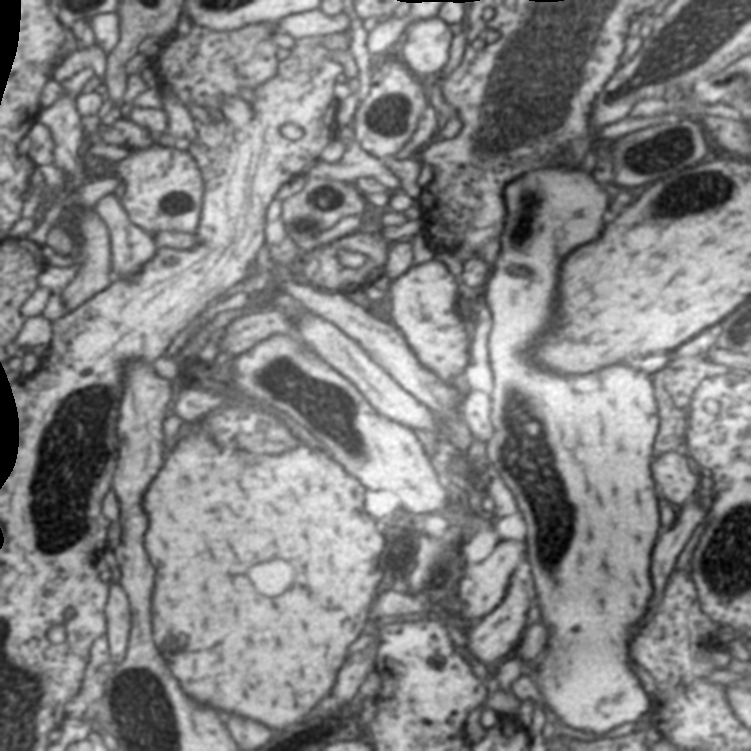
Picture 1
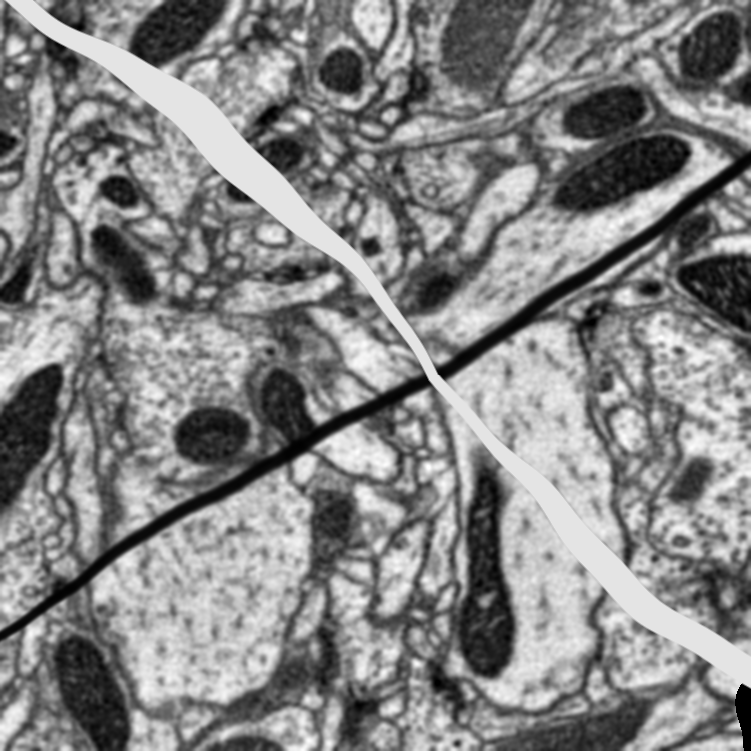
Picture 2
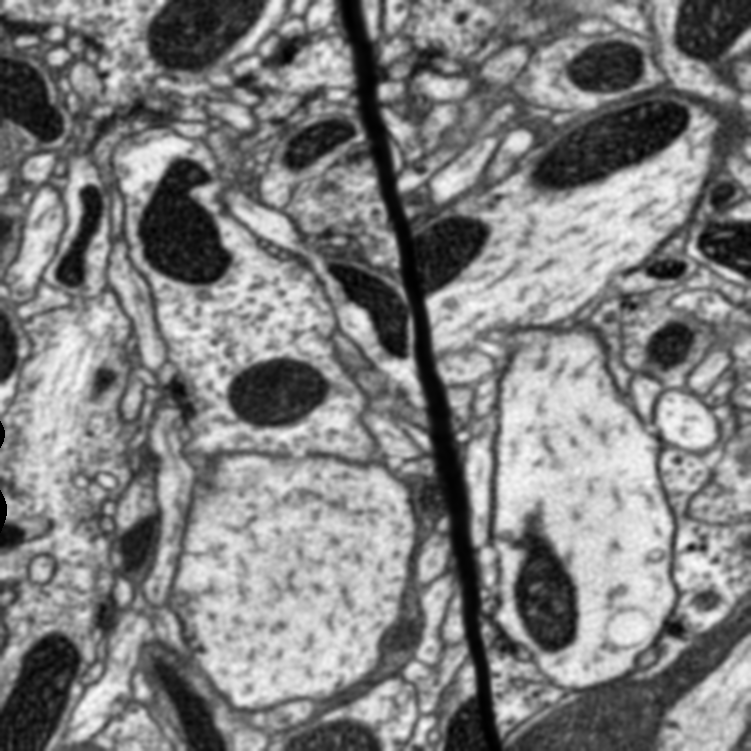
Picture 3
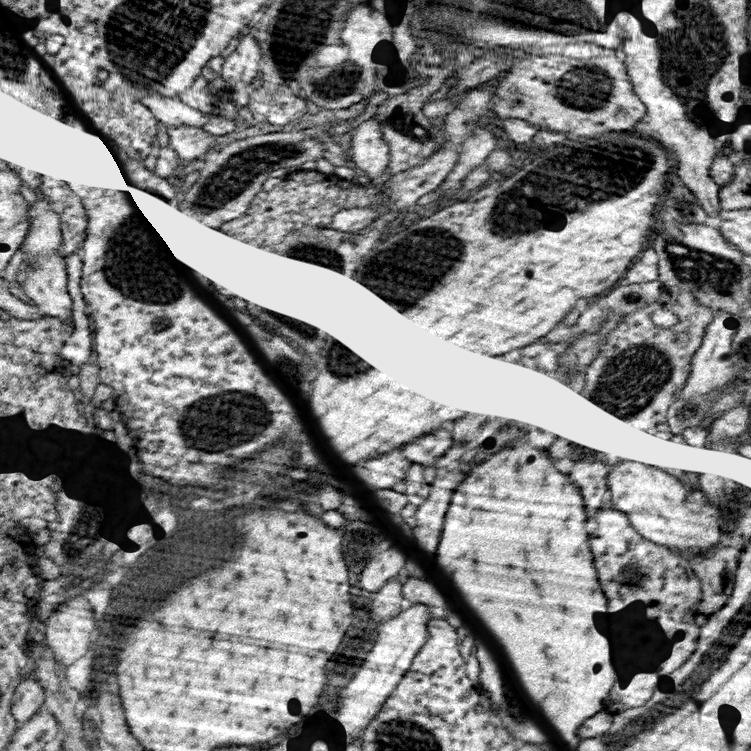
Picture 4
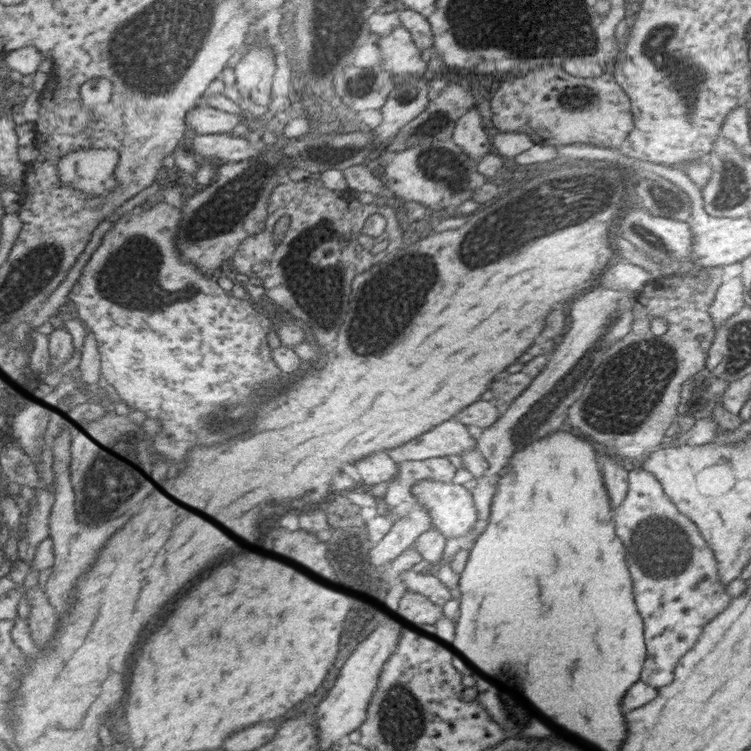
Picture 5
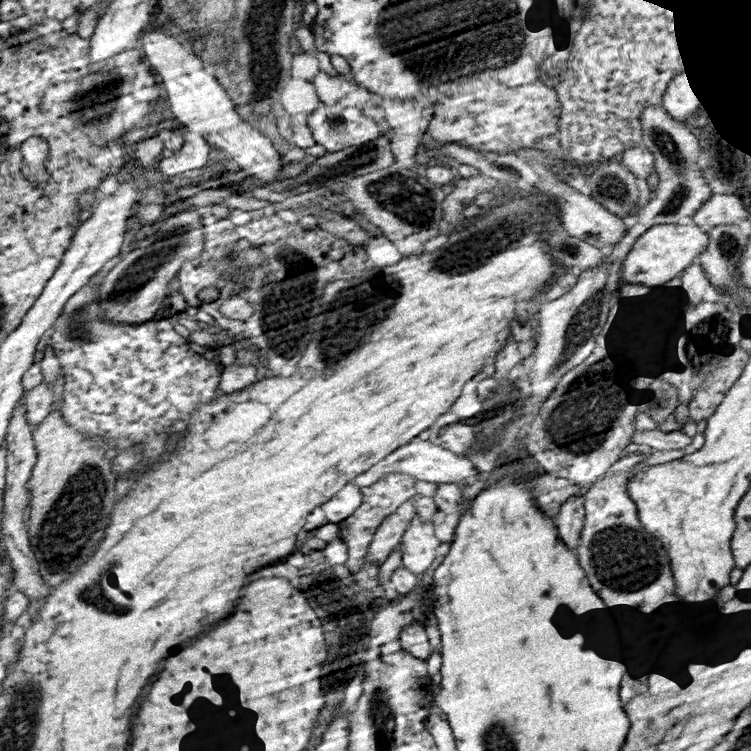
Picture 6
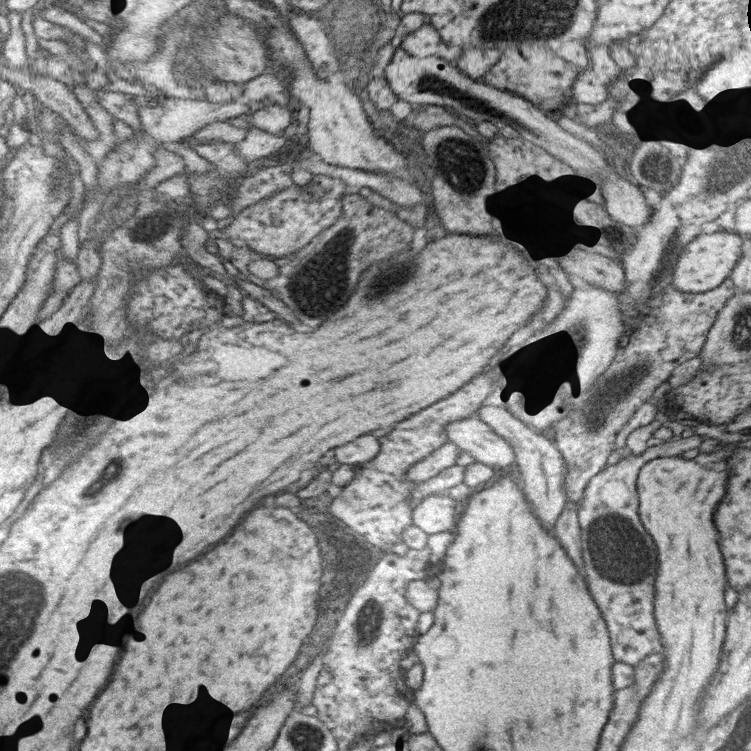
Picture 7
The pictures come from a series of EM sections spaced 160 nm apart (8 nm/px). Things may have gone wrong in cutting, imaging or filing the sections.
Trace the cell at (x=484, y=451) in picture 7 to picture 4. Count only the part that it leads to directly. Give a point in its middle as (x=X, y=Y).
(x=380, y=473)

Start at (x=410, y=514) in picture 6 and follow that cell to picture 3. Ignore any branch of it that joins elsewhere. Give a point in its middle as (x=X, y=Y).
(x=430, y=563)

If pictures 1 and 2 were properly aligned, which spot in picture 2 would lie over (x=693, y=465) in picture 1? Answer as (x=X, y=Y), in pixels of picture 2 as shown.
(x=637, y=402)

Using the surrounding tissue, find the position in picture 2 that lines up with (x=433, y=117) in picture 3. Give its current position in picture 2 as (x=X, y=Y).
(x=434, y=151)

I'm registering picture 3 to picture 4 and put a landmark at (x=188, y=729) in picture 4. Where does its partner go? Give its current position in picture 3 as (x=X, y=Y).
(x=266, y=692)

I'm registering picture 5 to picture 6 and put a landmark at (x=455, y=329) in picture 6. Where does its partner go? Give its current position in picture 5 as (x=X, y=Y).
(x=480, y=318)

